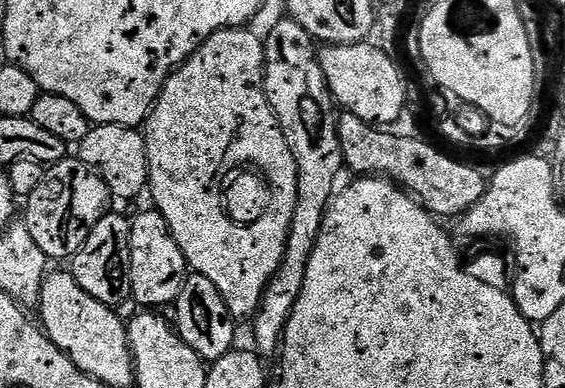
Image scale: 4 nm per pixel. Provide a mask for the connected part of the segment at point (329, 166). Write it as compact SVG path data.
M284 20L263 37L265 94L287 139L287 147L291 147L291 155L295 155L297 206L287 235L287 247L283 251L283 263L279 263L279 271L275 271L256 313L251 318L252 344L256 352L265 359L278 352L284 338L291 311L299 299L299 291L303 291L303 279L307 279L307 263L311 263L311 251L315 251L315 239L319 239L325 210L335 196L338 188L337 176L343 170L337 130L339 113L325 82L318 46L312 35L303 31L297 21Z

